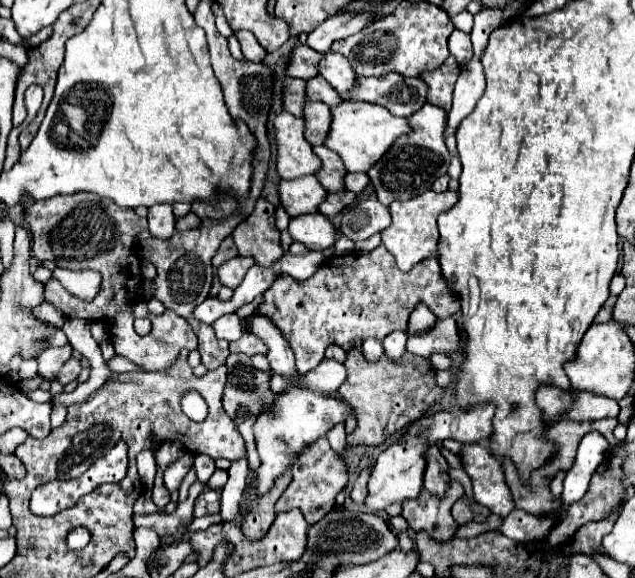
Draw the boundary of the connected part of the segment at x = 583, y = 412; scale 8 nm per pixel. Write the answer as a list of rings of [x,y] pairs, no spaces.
[[[579,393],[573,409],[565,417],[575,421],[591,421],[591,419],[603,419],[603,417],[617,417],[617,415],[619,415],[617,401],[609,397],[593,395],[593,393]]]

